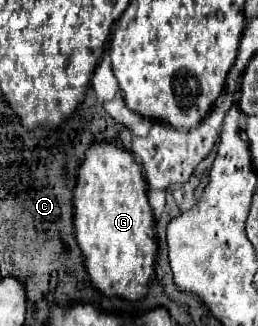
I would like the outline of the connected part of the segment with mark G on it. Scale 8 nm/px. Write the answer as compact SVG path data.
M104 139L90 143L74 187L74 233L96 289L108 297L118 295L130 301L146 295L158 245L142 167L130 151Z

